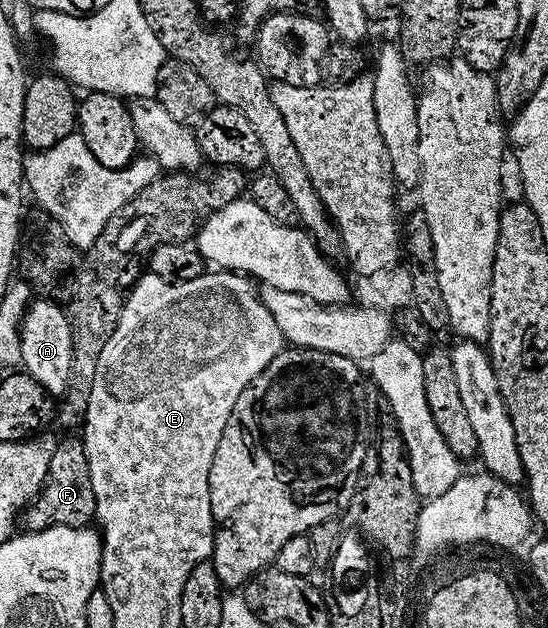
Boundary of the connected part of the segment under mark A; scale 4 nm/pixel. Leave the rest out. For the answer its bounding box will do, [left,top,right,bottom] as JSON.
[20,300,73,396]

